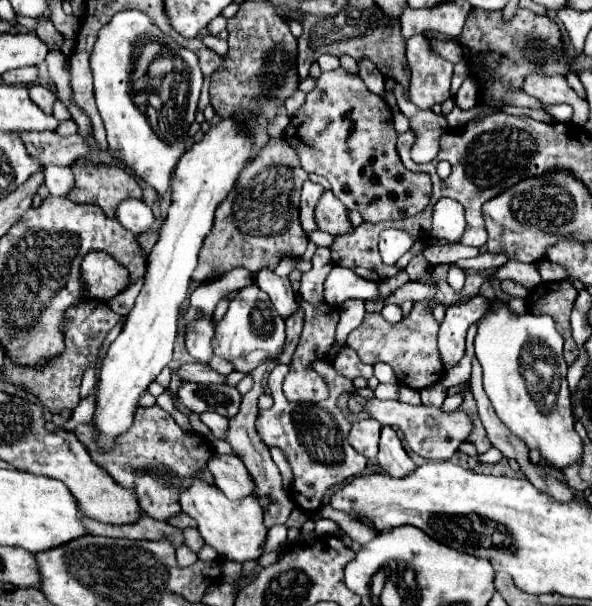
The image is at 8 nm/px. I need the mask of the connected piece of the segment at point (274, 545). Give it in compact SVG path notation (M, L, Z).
M275 525L268 530L267 540L263 546L263 554L278 550L287 540L287 527L285 525Z

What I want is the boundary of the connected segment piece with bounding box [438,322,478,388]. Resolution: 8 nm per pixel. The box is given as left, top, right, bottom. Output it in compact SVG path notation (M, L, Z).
M478 322L469 327L466 336L465 356L459 361L458 365L443 374L441 380L438 382L442 387L450 388L470 379L472 360L475 357L474 338L477 333L477 326Z

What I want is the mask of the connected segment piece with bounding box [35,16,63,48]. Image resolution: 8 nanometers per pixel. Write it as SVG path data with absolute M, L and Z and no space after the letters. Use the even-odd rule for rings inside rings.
M37 18L37 28L35 28L35 34L49 46L49 48L53 48L55 44L57 46L61 46L61 42L63 42L63 36L57 32L57 28L53 26L53 22L51 20L47 20L47 18Z

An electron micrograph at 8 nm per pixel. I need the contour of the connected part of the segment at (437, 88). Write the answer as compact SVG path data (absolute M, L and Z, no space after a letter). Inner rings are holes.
M425 36L407 40L407 60L411 68L409 96L447 96L449 84L445 78L451 80L453 64L435 56Z

